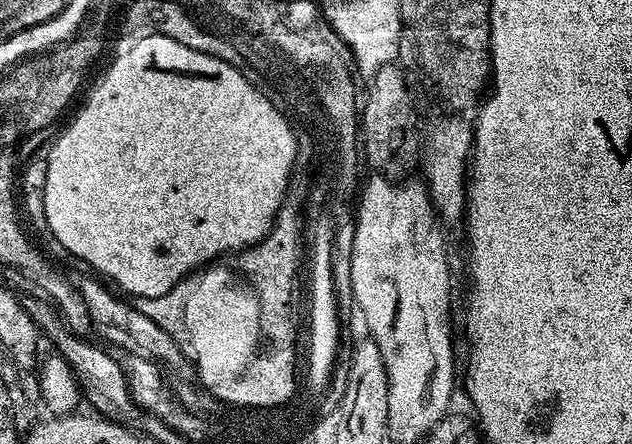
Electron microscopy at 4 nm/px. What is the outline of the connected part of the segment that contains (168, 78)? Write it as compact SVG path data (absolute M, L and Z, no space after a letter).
M147 41L132 53L132 57L118 59L118 67L103 70L101 76L102 80L91 89L86 104L78 111L78 116L67 125L66 132L55 141L54 148L46 155L46 225L54 228L52 238L60 241L67 253L71 256L74 254L88 266L95 267L99 271L95 272L109 280L115 288L123 287L127 296L160 297L161 294L177 288L178 282L186 274L189 276L213 264L219 257L253 247L270 232L290 185L291 171L294 170L297 157L297 141L289 121L274 108L268 97L260 94L237 69L224 60L210 55L192 57L190 51L176 49L175 43Z

